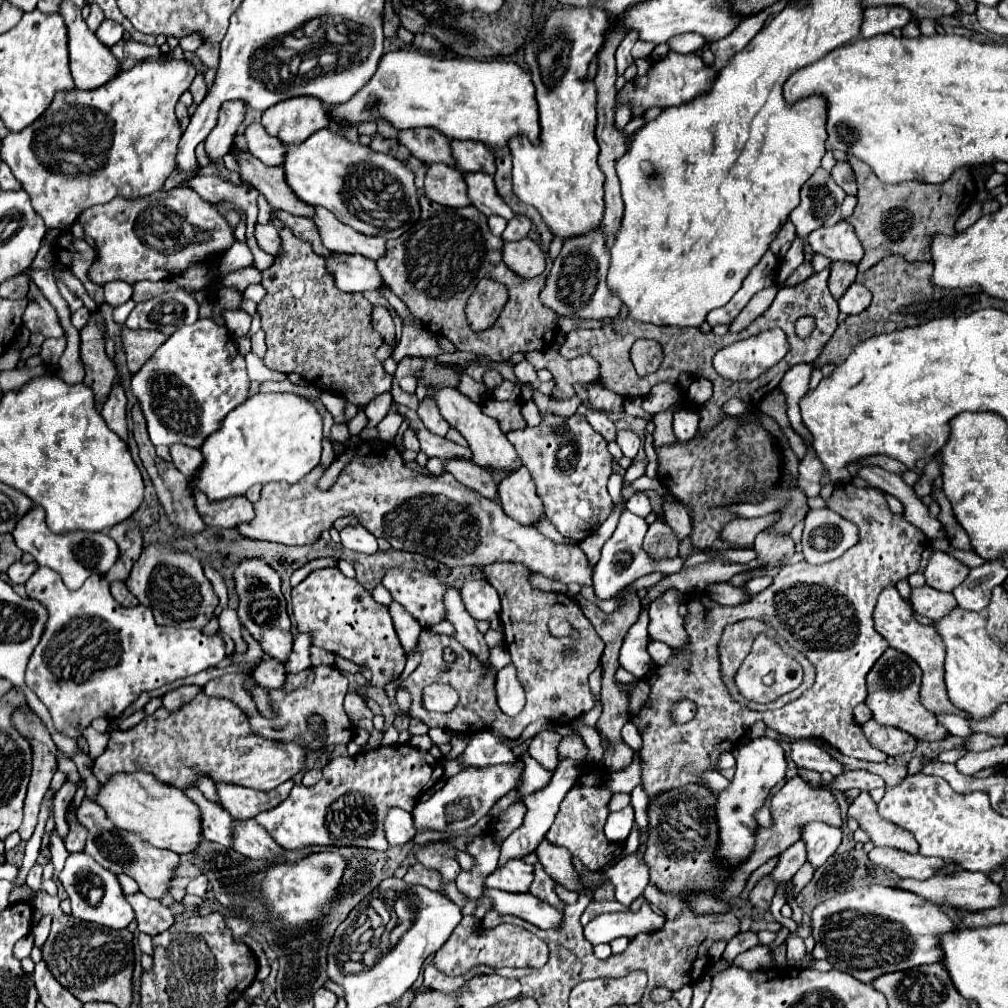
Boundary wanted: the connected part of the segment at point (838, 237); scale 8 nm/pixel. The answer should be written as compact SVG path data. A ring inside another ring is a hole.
M839 220L835 226L829 228L819 228L813 230L807 236L809 246L813 248L813 252L823 254L827 258L835 260L847 260L857 264L863 256L863 248L859 238L855 236L855 230L851 224L847 224L845 220Z

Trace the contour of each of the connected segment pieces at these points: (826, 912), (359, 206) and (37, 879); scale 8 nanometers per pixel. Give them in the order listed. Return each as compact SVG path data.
M871 884L841 892L811 910L811 936L815 938L811 954L827 960L835 970L871 982L887 972L939 962L941 950L935 936L953 930L953 926L937 904L901 888Z
M331 128L317 130L305 144L285 144L283 170L289 188L299 200L327 208L361 234L397 238L417 222L419 204L413 172L393 156L349 142Z
M35 864L35 866L31 868L31 872L29 872L29 876L27 876L27 886L29 886L31 890L39 890L39 888L41 888L41 872L43 872L43 868L41 868L39 864Z

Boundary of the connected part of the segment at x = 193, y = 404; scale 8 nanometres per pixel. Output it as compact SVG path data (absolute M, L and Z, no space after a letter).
M207 318L207 320L197 320L191 326L183 326L175 334L171 334L167 342L163 342L155 350L155 354L141 366L141 370L133 374L131 390L141 406L141 412L147 420L149 438L155 446L181 442L199 448L205 436L209 436L209 432L215 432L219 428L219 422L227 416L227 412L245 402L249 392L249 378L245 370L245 360L237 352L229 332Z

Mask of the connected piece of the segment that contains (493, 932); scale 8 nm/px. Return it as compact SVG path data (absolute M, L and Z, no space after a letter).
M465 916L453 930L449 940L435 952L433 966L447 976L461 976L473 966L485 964L493 968L503 966L543 966L549 958L547 944L529 930L513 924L499 924L497 928L483 928L475 916Z

